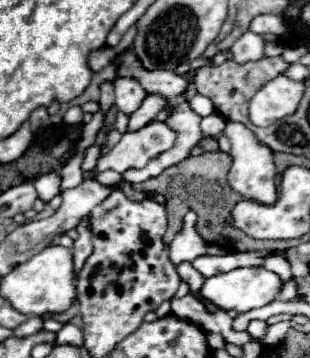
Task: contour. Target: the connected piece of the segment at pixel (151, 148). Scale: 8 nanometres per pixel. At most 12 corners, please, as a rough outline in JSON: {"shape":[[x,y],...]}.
{"shape":[[163,121],[125,133],[95,173],[145,167],[173,145]]}

